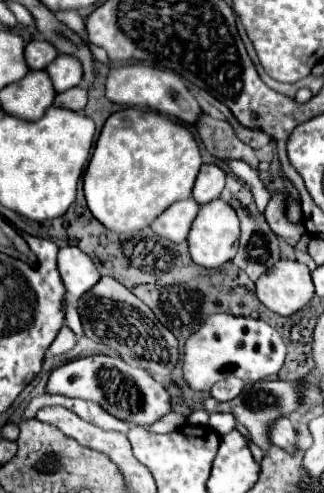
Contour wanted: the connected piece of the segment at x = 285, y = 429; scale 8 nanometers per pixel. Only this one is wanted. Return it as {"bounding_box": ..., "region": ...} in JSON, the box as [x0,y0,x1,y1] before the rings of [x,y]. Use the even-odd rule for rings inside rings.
{"bounding_box":[268,417,296,451],"region":[[[280,417],[280,419],[276,419],[276,421],[268,427],[268,437],[272,439],[274,445],[280,445],[280,447],[284,447],[286,451],[292,451],[294,437],[296,437],[296,429],[294,429],[294,425],[290,423],[290,419]]]}

